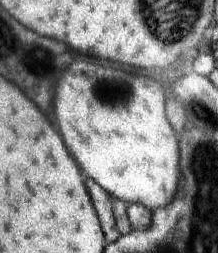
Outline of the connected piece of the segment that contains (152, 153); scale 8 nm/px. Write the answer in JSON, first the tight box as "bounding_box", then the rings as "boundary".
{"bounding_box":[53,58,181,210],"boundary":[[[75,58],[67,70],[61,72],[59,80],[55,82],[55,94],[53,94],[53,120],[69,148],[69,152],[73,154],[75,162],[85,170],[85,174],[89,178],[93,178],[105,192],[109,192],[115,199],[121,199],[126,203],[142,204],[146,209],[153,210],[163,208],[168,205],[172,198],[175,196],[178,180],[181,174],[180,171],[180,150],[178,137],[173,132],[172,126],[168,121],[168,114],[166,112],[166,93],[163,88],[159,75],[155,75],[155,80],[151,78],[145,78],[141,74],[133,74],[133,72],[125,72],[125,70],[119,70],[119,68],[111,68],[111,66],[101,66],[101,64],[91,64],[87,60],[79,60]]]}

